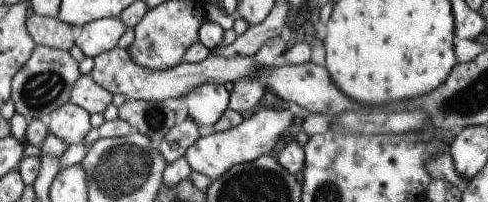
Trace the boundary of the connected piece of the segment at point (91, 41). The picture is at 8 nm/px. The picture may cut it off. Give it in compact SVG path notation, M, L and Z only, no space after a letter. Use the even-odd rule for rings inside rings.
M103 18L78 29L77 48L85 57L94 58L118 46L127 26L118 18Z

